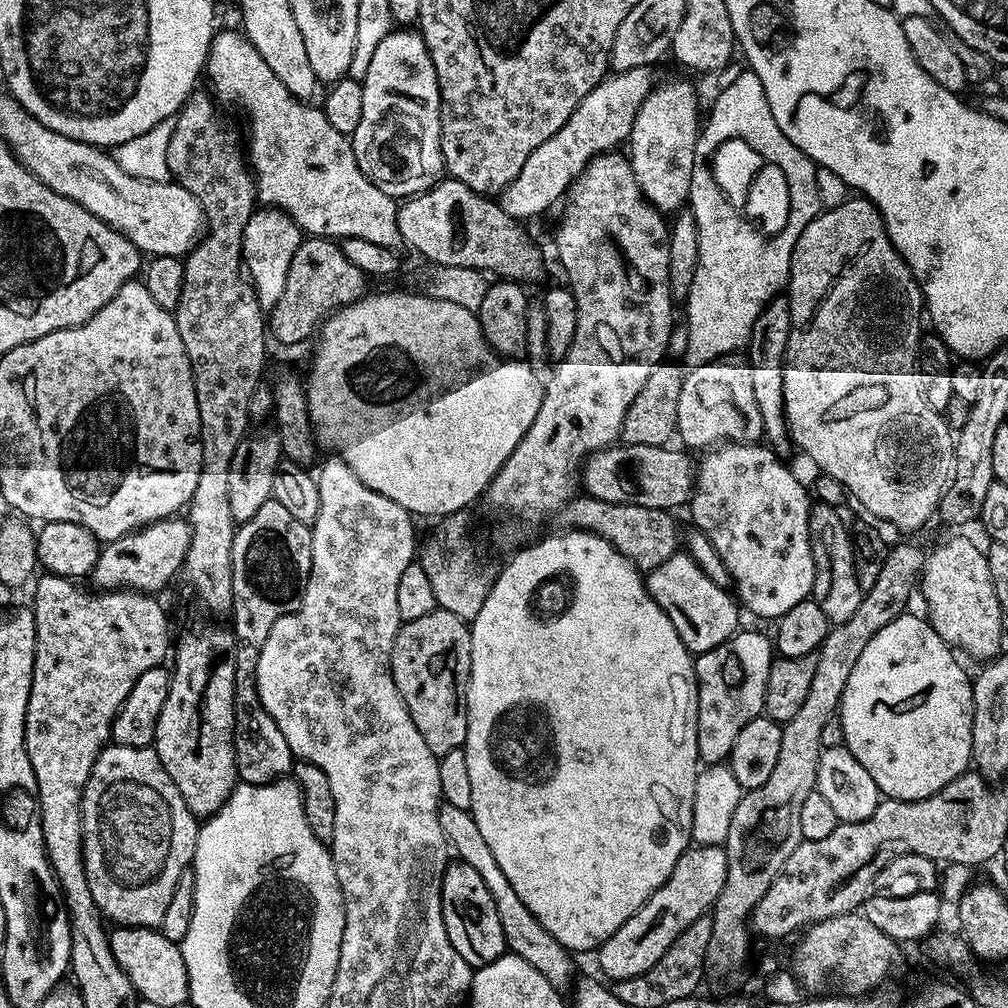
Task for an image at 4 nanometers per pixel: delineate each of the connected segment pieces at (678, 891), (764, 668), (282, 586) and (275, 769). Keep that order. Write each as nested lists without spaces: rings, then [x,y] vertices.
[[[721,845],[689,846],[682,858],[678,858],[670,878],[666,878],[646,903],[600,945],[600,968],[609,976],[607,979],[615,982],[646,974],[646,970],[674,946],[686,926],[711,913],[718,894],[722,894],[722,888],[726,886],[727,870],[728,853]]]
[[[737,631],[726,642],[695,657],[698,684],[698,754],[705,765],[723,764],[746,722],[764,710],[766,678],[774,659],[774,644],[760,632]]]
[[[268,500],[254,513],[254,518],[236,529],[234,546],[232,547],[232,611],[231,623],[237,637],[249,636],[253,642],[259,641],[269,626],[278,622],[286,614],[298,610],[302,606],[302,598],[306,594],[306,582],[312,569],[312,530],[309,525],[298,522],[286,506],[277,500]]]
[[[237,679],[236,682],[236,721],[234,722],[234,750],[236,751],[236,774],[246,784],[273,784],[275,780],[287,777],[292,771],[294,757],[290,746],[286,746],[286,738],[282,730],[278,730],[278,722],[266,714],[262,702],[258,698],[255,679]]]

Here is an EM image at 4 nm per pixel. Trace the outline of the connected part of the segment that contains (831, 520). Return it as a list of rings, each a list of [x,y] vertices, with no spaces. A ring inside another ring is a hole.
[[[813,503],[810,514],[810,534],[812,535],[812,553],[814,554],[814,586],[812,587],[811,599],[816,601],[818,606],[822,606],[822,614],[826,614],[829,625],[835,626],[853,616],[854,610],[864,597],[864,591],[858,586],[858,578],[854,574],[854,550],[852,549],[852,538],[850,528],[844,525],[844,520],[828,504]]]

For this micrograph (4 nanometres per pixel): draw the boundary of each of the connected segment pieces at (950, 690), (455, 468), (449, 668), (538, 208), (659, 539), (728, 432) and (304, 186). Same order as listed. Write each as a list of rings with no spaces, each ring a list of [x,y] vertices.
[[[905,614],[894,618],[894,622],[890,622],[890,626],[882,626],[882,630],[878,630],[878,634],[874,634],[874,638],[870,638],[866,650],[862,650],[857,664],[854,665],[854,671],[850,673],[838,709],[844,731],[843,747],[847,748],[850,754],[854,754],[854,758],[858,758],[858,762],[862,762],[862,766],[866,766],[866,774],[870,774],[870,778],[874,778],[880,793],[889,800],[930,798],[930,794],[938,794],[938,790],[942,790],[942,786],[954,782],[954,778],[969,771],[972,764],[972,723],[974,722],[972,680],[964,673],[963,666],[956,661],[957,653],[933,630],[931,623],[923,615],[920,616]]]
[[[376,292],[365,294],[345,308],[333,312],[322,325],[324,337],[312,356],[312,369],[306,376],[306,391],[308,394],[308,413],[312,419],[312,430],[316,433],[316,442],[321,449],[329,448],[329,453],[335,454],[344,460],[378,494],[398,502],[413,517],[436,516],[443,518],[465,511],[467,504],[472,504],[476,499],[483,497],[488,491],[488,483],[498,474],[498,470],[508,461],[510,454],[522,442],[526,430],[538,418],[538,410],[542,406],[544,397],[543,379],[539,380],[537,369],[524,360],[509,360],[501,358],[493,352],[486,338],[482,334],[482,326],[477,313],[454,302],[436,300],[416,292]]]
[[[436,608],[422,618],[405,620],[401,623],[392,647],[392,677],[398,686],[398,694],[402,694],[402,702],[414,722],[418,726],[418,734],[426,746],[430,746],[437,758],[450,754],[450,750],[464,747],[468,733],[468,671],[472,669],[472,629],[469,621],[458,618],[458,614],[450,614],[450,610]]]
[[[647,67],[612,72],[605,76],[598,86],[594,86],[594,90],[590,90],[590,94],[586,94],[586,98],[578,102],[574,114],[566,118],[562,130],[558,130],[558,134],[550,134],[550,138],[546,138],[546,142],[542,142],[542,146],[538,146],[538,150],[534,150],[534,154],[526,158],[526,166],[522,166],[522,174],[518,174],[518,178],[514,178],[514,182],[510,182],[504,187],[503,192],[499,193],[498,203],[502,206],[502,210],[506,210],[506,214],[521,222],[528,222],[531,216],[542,215],[559,196],[561,199],[567,193],[578,178],[578,174],[591,162],[593,156],[601,156],[603,152],[619,149],[621,147],[619,144],[623,140],[625,143],[631,137],[634,118],[642,102],[646,102],[646,98],[653,90],[652,71],[651,67]]]
[[[580,494],[558,513],[558,520],[564,523],[561,525],[565,529],[594,532],[606,538],[625,558],[632,561],[641,573],[647,574],[653,572],[658,566],[662,566],[666,558],[681,551],[682,532],[680,536],[680,528],[672,516],[675,515],[666,508],[651,508],[637,504],[611,504],[587,494]]]
[[[736,358],[712,360],[697,368],[688,368],[684,373],[682,394],[678,398],[678,422],[676,423],[678,440],[688,450],[711,450],[725,442],[734,444],[754,444],[764,435],[762,414],[758,414],[758,401],[754,398],[754,386],[750,379],[747,363],[736,361]]]
[[[217,31],[213,35],[208,48],[206,80],[207,76],[207,87],[221,101],[224,99],[237,104],[248,115],[246,156],[250,161],[250,171],[256,181],[256,194],[261,205],[280,209],[295,222],[301,233],[308,236],[323,236],[337,242],[343,242],[346,238],[366,238],[366,242],[374,242],[374,246],[386,246],[393,250],[401,247],[396,217],[397,201],[378,190],[378,186],[374,186],[374,182],[362,174],[358,158],[354,158],[351,139],[330,126],[323,110],[311,108],[311,103],[299,100],[290,94],[290,90],[286,90],[286,86],[282,86],[282,82],[278,82],[274,70],[266,66],[243,31]]]

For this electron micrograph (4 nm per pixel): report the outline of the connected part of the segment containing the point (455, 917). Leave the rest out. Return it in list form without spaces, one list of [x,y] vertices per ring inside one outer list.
[[[453,859],[444,871],[442,878],[442,918],[446,922],[446,934],[450,934],[450,942],[458,954],[473,970],[494,962],[505,955],[506,945],[502,934],[502,922],[498,919],[498,909],[494,906],[494,898],[490,898],[490,890],[486,890],[486,882],[474,871],[474,866],[466,866],[462,861]]]

